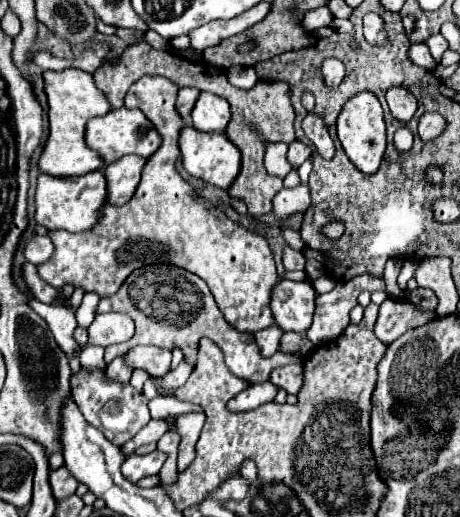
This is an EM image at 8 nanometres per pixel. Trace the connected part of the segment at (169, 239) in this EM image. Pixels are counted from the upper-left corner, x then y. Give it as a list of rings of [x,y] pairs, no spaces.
[[[143,76],[129,88],[125,106],[143,110],[143,114],[153,122],[153,126],[157,128],[157,132],[163,138],[161,148],[147,160],[147,164],[143,168],[143,178],[137,186],[137,192],[127,204],[103,208],[103,218],[91,230],[85,230],[79,234],[61,232],[61,230],[49,232],[49,238],[55,244],[55,254],[51,260],[47,260],[45,264],[39,266],[39,276],[57,288],[71,282],[73,286],[83,286],[85,292],[97,292],[101,298],[105,298],[105,296],[115,294],[133,270],[137,270],[145,264],[167,262],[167,264],[181,266],[181,268],[197,274],[199,278],[203,278],[207,282],[209,290],[213,292],[217,306],[223,312],[225,320],[231,326],[235,326],[237,330],[257,332],[257,330],[269,328],[271,324],[275,324],[271,308],[269,308],[269,298],[271,298],[273,286],[279,282],[279,274],[275,270],[275,260],[267,246],[267,240],[263,236],[253,234],[253,232],[241,228],[239,224],[231,222],[213,204],[199,198],[195,194],[195,190],[175,170],[175,160],[179,158],[179,132],[181,132],[181,128],[185,128],[183,118],[175,110],[177,90],[179,90],[177,84],[173,84],[169,78],[161,78],[161,76]]]

